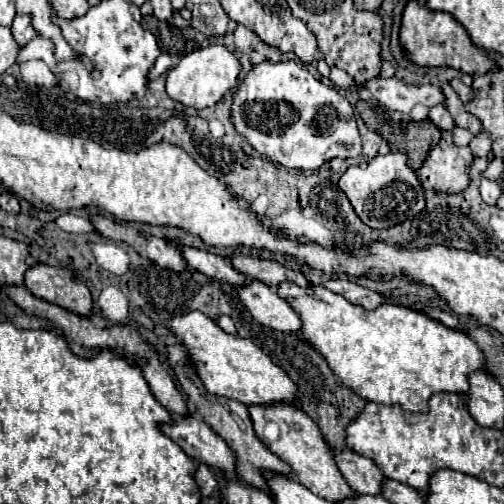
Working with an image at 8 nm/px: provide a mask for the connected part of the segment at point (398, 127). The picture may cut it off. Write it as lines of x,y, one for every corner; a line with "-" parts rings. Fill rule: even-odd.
357,101
355,109
359,111
361,119
367,127
373,127
391,147
391,151
401,151
407,155
407,165
411,169
419,169
433,145
439,143
441,131
431,123
425,121
393,121
383,109
373,103

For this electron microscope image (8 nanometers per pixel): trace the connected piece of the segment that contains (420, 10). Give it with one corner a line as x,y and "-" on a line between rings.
409,1
403,11
401,45
405,47
407,55
411,55
413,63
417,65
427,65
427,67
447,65
469,75
483,75
497,69
497,63
487,55
487,51
473,45
467,31
449,13
431,11
429,7
419,5
417,1

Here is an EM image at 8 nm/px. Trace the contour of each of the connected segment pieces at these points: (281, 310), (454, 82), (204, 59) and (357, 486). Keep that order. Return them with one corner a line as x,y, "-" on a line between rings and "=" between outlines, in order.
247,281
239,287
239,299
257,323
269,329
301,335
303,323
299,321
299,313
295,313
295,309
291,309
291,305
287,305
287,301
283,301
275,289
265,283
=
451,79
451,87
459,93
459,97
461,97
463,103
469,103
473,99
473,89
467,87
461,79
=
209,45
207,49
197,49
189,55
185,55
167,75
167,95
179,103
183,103
185,107
193,107
193,109
205,109
211,107
219,101
223,101
223,97
237,87
239,83
239,73
241,73
241,63
237,59
235,53
231,53
227,47
223,45
=
351,449
335,453
337,465
345,481
361,495
381,495
385,475
369,457
363,457

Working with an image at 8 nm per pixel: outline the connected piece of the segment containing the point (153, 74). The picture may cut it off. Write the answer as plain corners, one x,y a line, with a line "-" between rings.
161,53
159,59
155,61
153,69
149,71
149,79
157,79
159,75
163,75
163,73
169,71
169,69
171,69
171,55
169,55
169,53

